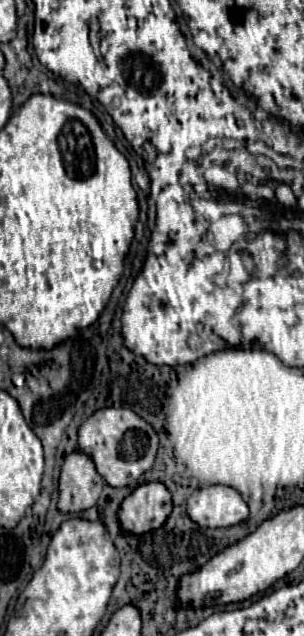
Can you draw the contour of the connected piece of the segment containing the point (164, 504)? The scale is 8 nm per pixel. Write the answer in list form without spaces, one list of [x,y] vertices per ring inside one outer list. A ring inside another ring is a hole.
[[[160,482],[138,486],[126,496],[116,512],[124,534],[146,534],[158,530],[172,512],[172,496]]]

